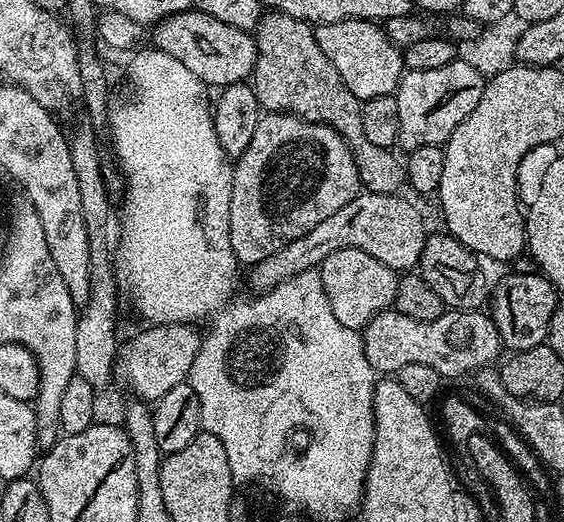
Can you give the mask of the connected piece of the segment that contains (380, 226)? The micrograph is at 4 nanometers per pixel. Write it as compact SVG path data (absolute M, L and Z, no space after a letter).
M361 191L341 211L333 211L325 223L317 223L313 231L309 231L301 239L293 239L281 251L261 259L250 266L251 281L255 285L263 285L264 290L275 289L285 279L296 277L301 271L316 268L333 251L356 249L365 251L365 255L373 255L385 267L396 271L411 271L421 259L421 251L425 247L429 229L423 226L423 217L419 209L403 195L394 193L368 193Z

